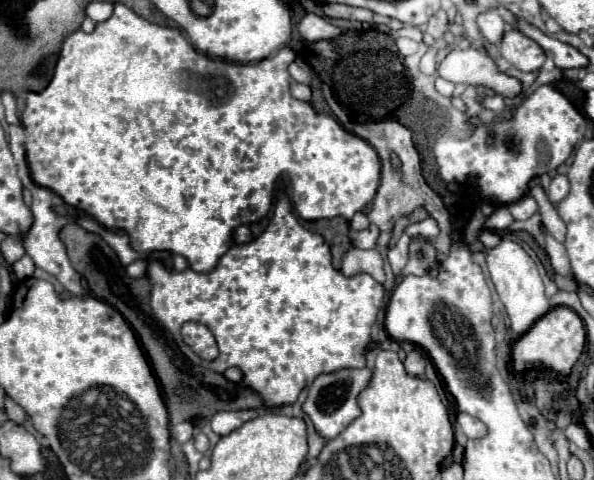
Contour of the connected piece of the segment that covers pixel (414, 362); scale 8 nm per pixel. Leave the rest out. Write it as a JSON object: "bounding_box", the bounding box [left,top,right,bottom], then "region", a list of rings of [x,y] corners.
{"bounding_box":[405,350,427,376],"region":[[[411,350],[405,358],[405,370],[411,376],[423,376],[425,374],[425,364],[427,364],[427,360],[419,350]]]}

